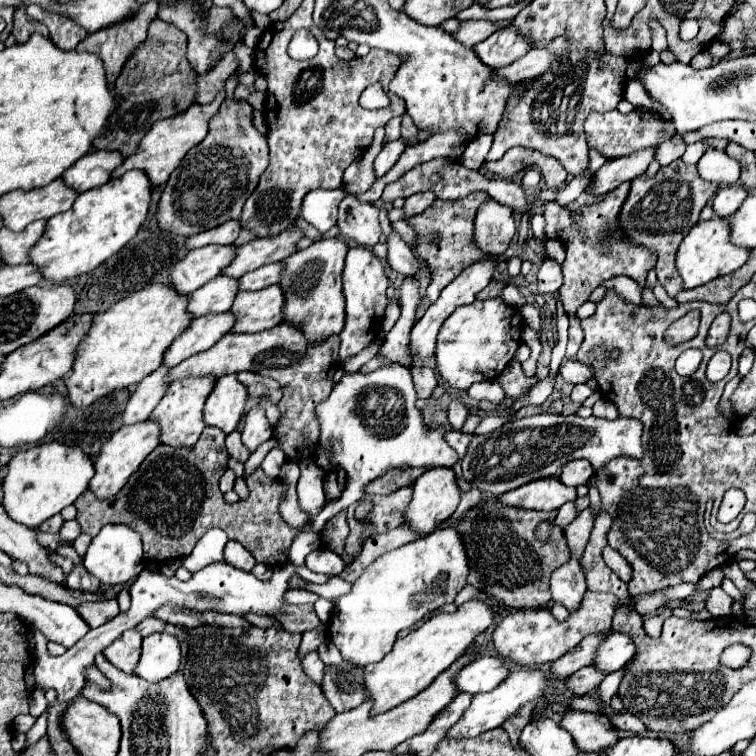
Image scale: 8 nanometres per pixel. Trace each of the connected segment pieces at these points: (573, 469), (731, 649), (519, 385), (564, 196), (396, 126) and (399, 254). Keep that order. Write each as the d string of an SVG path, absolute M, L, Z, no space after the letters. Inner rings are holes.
M571 460L569 464L563 466L559 480L565 486L579 486L579 484L587 484L591 474L593 474L593 466L589 464L589 460Z
M731 644L723 650L721 654L721 664L727 666L727 668L743 668L747 662L749 662L749 656L751 656L751 648L749 646L741 646L741 644Z
M509 364L509 368L505 368L505 372L501 372L497 380L503 386L507 398L521 398L523 394L529 392L529 388L537 384L539 378L537 376L527 378L521 370L521 364Z
M585 172L585 176L575 176L563 190L557 192L555 202L557 202L557 204L569 204L569 202L577 200L579 194L587 188L587 182L589 182L589 180L587 180L587 172Z
M401 118L389 120L389 122L385 124L385 140L383 140L383 144L393 142L393 140L399 140L399 138L401 138L399 130L401 130Z
M393 232L391 240L389 240L387 262L389 262L391 270L395 274L399 274L399 278L417 276L421 272L421 260L419 260L419 256L413 254L413 250L399 238L397 232Z

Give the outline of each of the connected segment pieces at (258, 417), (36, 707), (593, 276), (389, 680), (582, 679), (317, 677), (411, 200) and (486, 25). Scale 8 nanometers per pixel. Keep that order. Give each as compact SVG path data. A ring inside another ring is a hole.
M261 406L251 408L251 412L247 414L247 420L245 420L245 430L243 430L241 438L243 438L243 444L251 452L255 452L255 448L259 444L263 444L271 438L271 426L265 416L265 408L261 408Z
M35 688L35 690L31 692L31 710L29 710L29 714L31 714L31 716L35 716L35 718L39 718L45 710L47 710L45 692L43 692L43 690L39 690L39 688Z
M625 182L613 192L609 192L601 202L583 206L581 210L573 210L571 216L575 220L575 226L565 228L561 234L561 242L565 246L567 258L563 264L563 286L561 286L561 300L565 304L565 310L569 314L569 344L567 344L567 358L575 358L579 346L581 346L581 326L577 318L577 308L585 304L591 296L591 292L605 280L613 276L629 276L641 286L645 284L647 272L655 266L657 254L653 250L645 250L639 244L627 244L627 238L617 224L617 216L621 212L621 204L625 202L625 196L629 194L629 184ZM579 344L579 346L575 346Z
M479 600L465 602L453 614L437 614L429 618L423 626L411 630L405 638L399 638L393 650L377 664L363 668L365 692L373 700L371 716L387 712L405 700L417 696L425 690L443 670L447 670L457 658L463 656L467 646L493 622L495 610Z
M585 666L585 668L581 668L579 672L575 672L573 676L569 676L565 684L567 684L567 688L569 688L575 696L583 696L583 694L587 694L587 692L593 692L603 678L605 678L603 672L597 672L593 666Z
M317 650L307 652L307 654L301 658L301 666L303 666L303 670L305 670L305 674L307 674L309 678L313 678L317 684L321 684L325 664L319 660L319 652L317 652Z
M419 192L419 194L413 194L413 196L405 198L403 216L409 218L409 216L415 216L415 214L421 214L423 210L429 208L429 204L433 204L433 200L435 200L433 192Z
M469 20L469 22L463 22L459 26L457 32L453 32L453 38L457 38L461 44L465 44L467 48L485 40L489 34L493 34L495 30L499 28L505 28L509 26L513 20L499 20L499 22L487 22L487 20Z

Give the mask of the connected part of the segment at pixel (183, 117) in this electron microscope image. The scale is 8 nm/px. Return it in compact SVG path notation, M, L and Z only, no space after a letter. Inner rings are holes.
M217 96L211 104L205 104L205 106L193 104L193 106L189 106L183 114L177 114L177 116L173 116L173 118L165 118L165 120L159 120L157 124L153 124L153 128L143 136L141 144L137 146L137 152L135 152L133 156L129 156L127 160L123 160L123 164L113 170L111 178L121 178L127 170L133 170L133 168L135 168L135 170L145 172L145 174L149 176L149 182L151 182L153 186L165 184L165 182L169 180L171 172L179 166L181 158L183 158L195 144L199 144L199 142L205 138L205 134L207 134L207 130L209 130L209 120L217 114L217 110L219 110L219 106L221 106L223 100L225 100L225 96Z

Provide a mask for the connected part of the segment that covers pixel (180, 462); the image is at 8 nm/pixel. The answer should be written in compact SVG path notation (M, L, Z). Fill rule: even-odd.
M207 426L191 450L159 444L115 498L99 500L89 490L81 494L75 506L77 522L81 524L83 532L95 536L105 524L125 524L141 534L147 560L167 562L189 556L197 540L209 528L221 528L227 532L229 540L239 542L257 562L274 566L277 552L284 551L287 562L287 552L299 530L287 526L279 514L279 500L283 498L285 486L277 478L273 482L261 468L257 468L249 480L249 498L239 500L237 504L227 504L217 482L211 478L213 474L221 478L227 470L229 454L225 447L226 436L221 430Z

